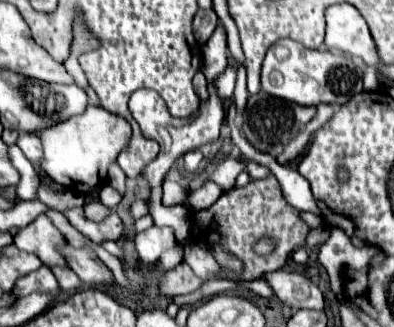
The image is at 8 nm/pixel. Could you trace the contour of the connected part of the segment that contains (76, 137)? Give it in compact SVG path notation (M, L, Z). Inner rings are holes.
M88 105L88 109L82 115L76 115L40 133L44 147L42 171L56 183L66 185L66 189L86 193L90 187L106 179L108 167L116 163L122 151L128 149L130 137L132 137L132 129L126 123L126 119L112 115L102 107ZM76 185L90 185L90 187L76 187Z

